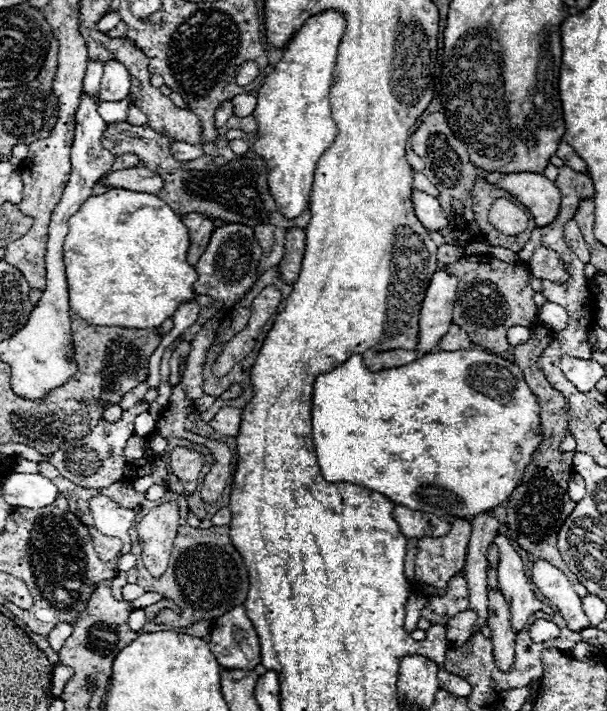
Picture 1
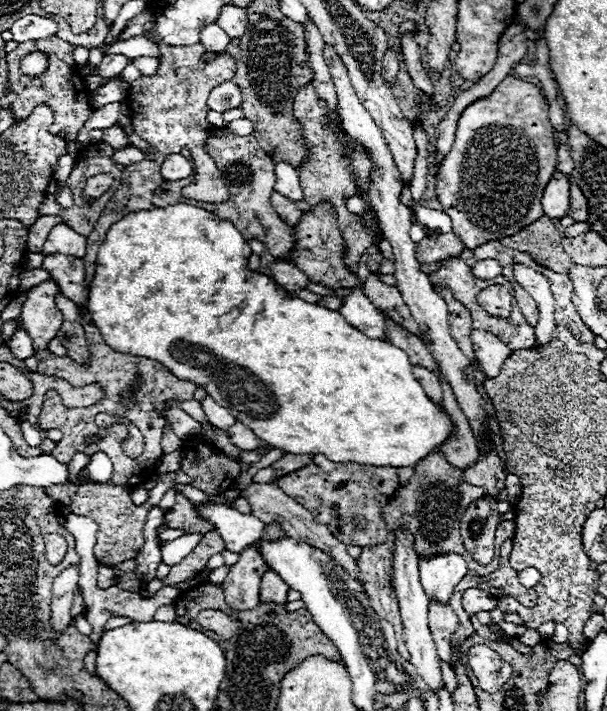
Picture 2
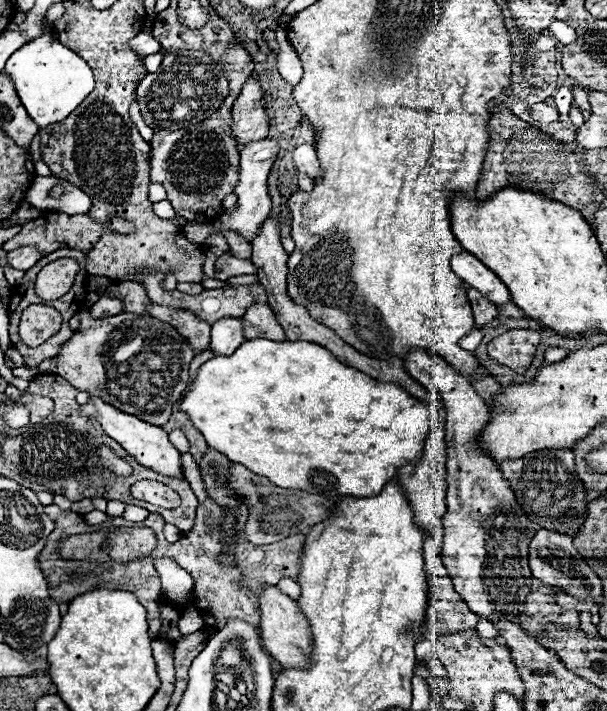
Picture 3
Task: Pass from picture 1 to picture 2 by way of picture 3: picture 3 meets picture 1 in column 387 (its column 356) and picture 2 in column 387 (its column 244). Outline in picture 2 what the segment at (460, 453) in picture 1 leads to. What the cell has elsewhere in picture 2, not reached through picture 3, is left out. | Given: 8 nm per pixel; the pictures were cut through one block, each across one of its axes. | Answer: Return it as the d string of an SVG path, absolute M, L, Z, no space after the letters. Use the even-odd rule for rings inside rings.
M176 204L166 208L152 208L152 210L140 210L134 214L124 216L116 224L110 226L106 240L98 252L98 268L94 272L94 282L88 286L88 314L92 324L100 330L102 338L110 348L116 352L126 352L150 360L158 360L164 364L174 376L180 380L192 380L206 388L206 392L224 408L230 410L230 414L246 424L248 428L254 428L254 434L284 452L290 454L324 454L326 458L334 462L356 462L366 466L392 466L392 468L408 468L416 466L420 460L424 460L434 450L440 450L442 444L452 436L454 424L450 416L444 412L442 404L434 404L422 384L412 374L412 364L404 350L396 348L394 344L386 340L374 340L350 326L338 312L326 310L322 306L298 300L298 298L286 298L286 290L278 288L270 276L256 274L248 266L248 254L252 254L248 242L242 238L242 234L236 230L236 226L228 220L220 220L212 212L206 212L202 208L190 206L190 204Z

